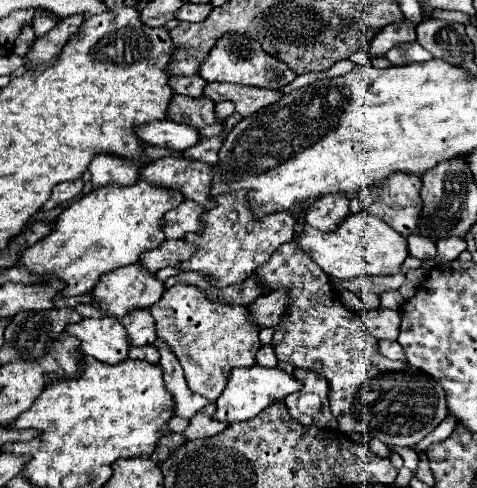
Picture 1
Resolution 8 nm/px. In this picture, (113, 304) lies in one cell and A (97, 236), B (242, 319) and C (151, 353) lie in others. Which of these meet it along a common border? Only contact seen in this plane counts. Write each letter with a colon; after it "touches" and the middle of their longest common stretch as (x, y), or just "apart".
A: touches (113, 271)
B: touches (158, 300)
C: apart

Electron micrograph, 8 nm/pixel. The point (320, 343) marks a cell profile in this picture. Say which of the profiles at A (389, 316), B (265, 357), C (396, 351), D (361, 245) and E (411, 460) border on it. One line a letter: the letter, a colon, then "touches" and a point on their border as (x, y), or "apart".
A: touches (368, 332)
B: touches (274, 352)
C: touches (390, 358)
D: touches (310, 258)
E: touches (401, 445)

